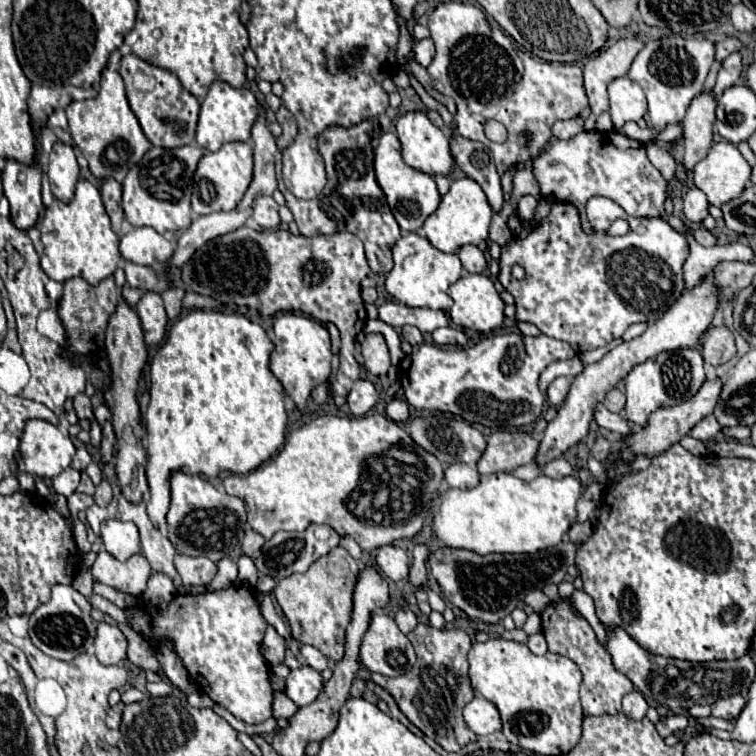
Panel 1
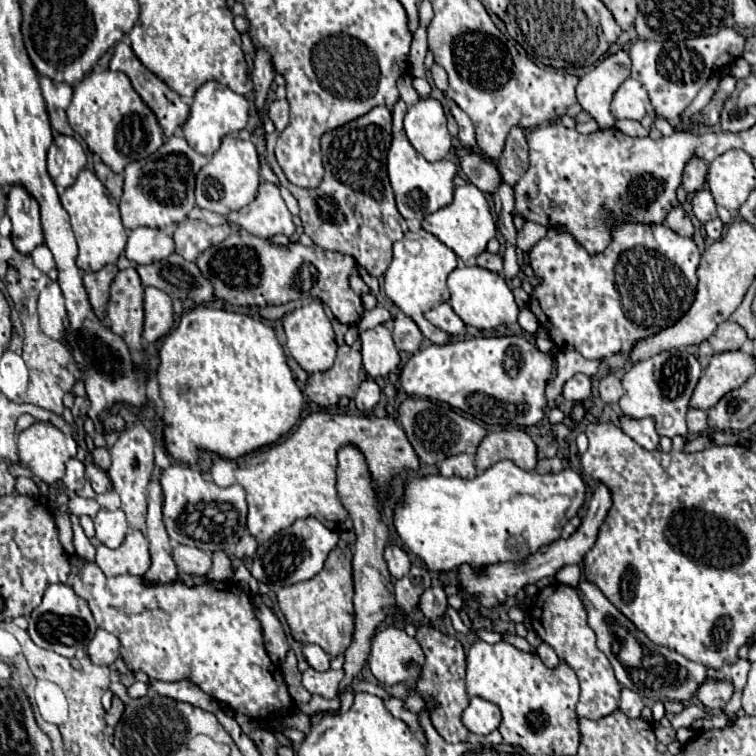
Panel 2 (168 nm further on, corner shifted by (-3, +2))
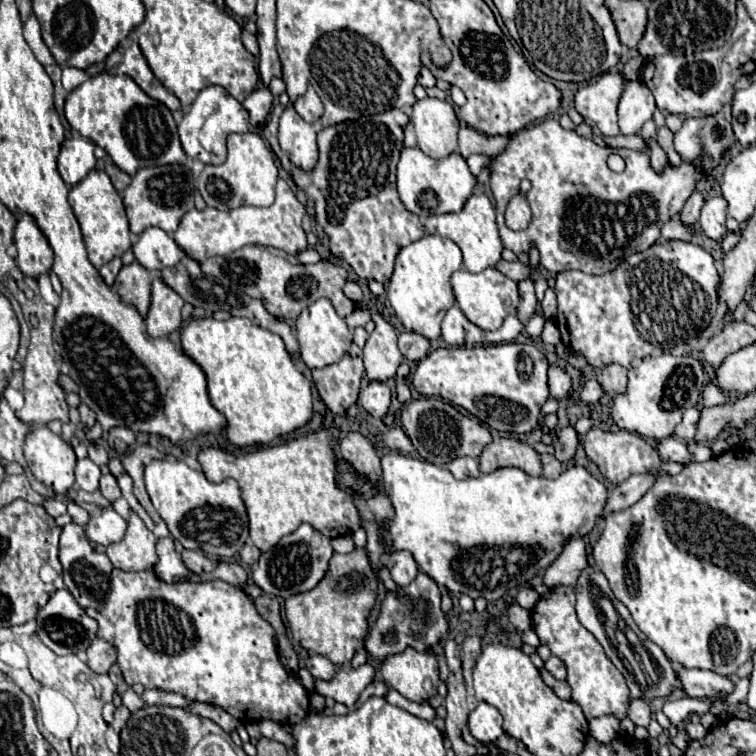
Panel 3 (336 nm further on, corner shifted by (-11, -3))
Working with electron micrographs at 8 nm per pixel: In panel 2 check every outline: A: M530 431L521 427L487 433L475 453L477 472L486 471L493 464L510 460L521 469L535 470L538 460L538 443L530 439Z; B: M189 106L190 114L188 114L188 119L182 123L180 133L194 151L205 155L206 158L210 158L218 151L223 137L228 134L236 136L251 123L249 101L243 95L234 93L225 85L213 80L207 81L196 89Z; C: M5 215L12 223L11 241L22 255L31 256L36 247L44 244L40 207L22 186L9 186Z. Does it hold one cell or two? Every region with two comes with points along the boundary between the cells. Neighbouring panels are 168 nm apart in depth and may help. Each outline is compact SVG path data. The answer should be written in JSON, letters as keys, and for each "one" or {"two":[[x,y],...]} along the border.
{"A":"one","B":"one","C":"one"}

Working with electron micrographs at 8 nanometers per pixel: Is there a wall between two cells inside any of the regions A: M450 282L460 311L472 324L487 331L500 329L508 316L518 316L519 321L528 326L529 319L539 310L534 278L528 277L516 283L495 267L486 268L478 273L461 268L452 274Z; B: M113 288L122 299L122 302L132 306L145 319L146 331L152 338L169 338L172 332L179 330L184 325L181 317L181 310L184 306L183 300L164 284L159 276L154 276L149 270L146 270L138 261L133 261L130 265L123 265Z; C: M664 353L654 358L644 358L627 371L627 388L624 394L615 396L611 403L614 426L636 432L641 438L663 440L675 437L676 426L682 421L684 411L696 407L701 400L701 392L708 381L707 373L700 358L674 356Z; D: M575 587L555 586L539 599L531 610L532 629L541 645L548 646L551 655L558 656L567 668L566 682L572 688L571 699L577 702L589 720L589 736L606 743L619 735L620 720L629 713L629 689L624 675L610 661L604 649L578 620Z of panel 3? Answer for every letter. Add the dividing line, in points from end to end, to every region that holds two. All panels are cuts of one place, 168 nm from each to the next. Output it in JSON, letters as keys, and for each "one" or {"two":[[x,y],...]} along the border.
{"A":{"two":[[517,283],[519,296],[517,315]]},"B":{"two":[[153,278],[150,286],[149,308],[145,319]]},"C":"one","D":{"two":[[589,721],[600,715],[609,714],[619,721]]}}

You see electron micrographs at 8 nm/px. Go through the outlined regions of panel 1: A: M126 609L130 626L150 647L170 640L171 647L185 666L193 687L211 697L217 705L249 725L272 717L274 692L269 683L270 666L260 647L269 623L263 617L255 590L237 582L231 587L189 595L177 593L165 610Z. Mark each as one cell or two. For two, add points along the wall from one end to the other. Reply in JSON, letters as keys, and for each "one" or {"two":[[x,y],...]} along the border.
{"A":"one"}

